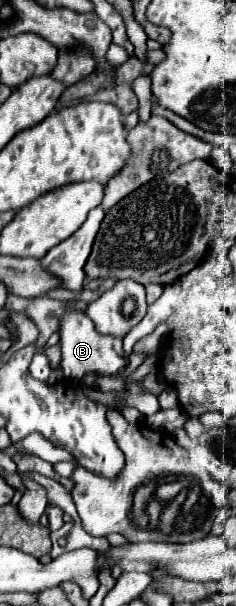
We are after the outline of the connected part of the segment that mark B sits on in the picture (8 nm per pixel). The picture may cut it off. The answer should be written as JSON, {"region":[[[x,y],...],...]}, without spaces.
{"region":[[[68,311],[62,317],[58,331],[60,331],[60,347],[62,347],[60,367],[66,379],[82,381],[90,373],[94,373],[96,377],[114,377],[128,365],[128,359],[122,349],[122,341],[94,333],[94,325],[90,325],[90,319],[82,311]]]}

